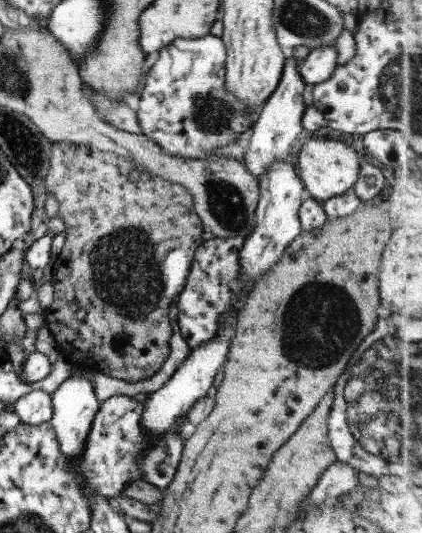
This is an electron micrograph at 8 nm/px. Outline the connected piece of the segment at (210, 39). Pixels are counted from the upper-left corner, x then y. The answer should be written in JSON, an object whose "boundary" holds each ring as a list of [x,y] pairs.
{"boundary":[[[213,34],[197,39],[174,39],[169,45],[158,51],[159,57],[147,71],[145,84],[140,89],[137,122],[141,134],[156,143],[171,156],[183,159],[203,159],[217,147],[225,147],[236,141],[243,131],[249,131],[257,119],[256,113],[247,115],[247,106],[243,102],[232,100],[231,93],[225,90],[224,61],[226,51],[220,37]]]}

